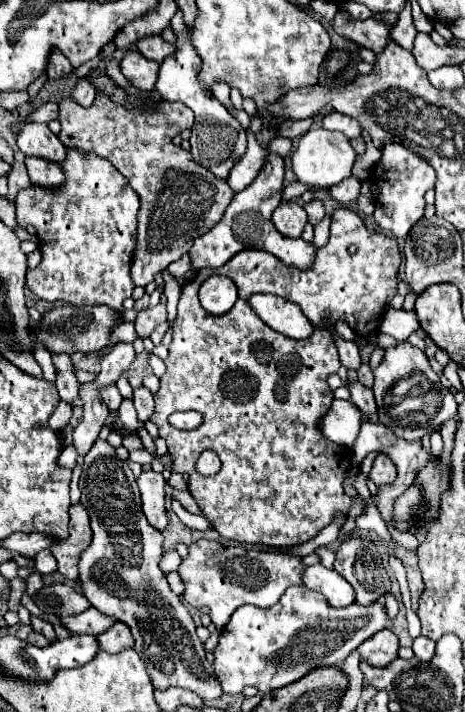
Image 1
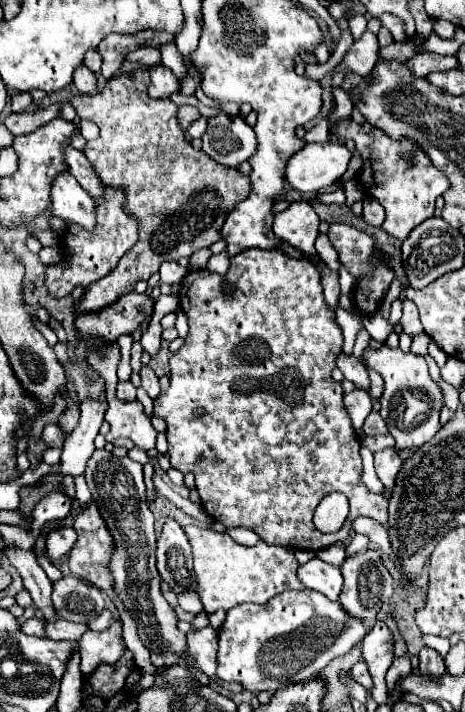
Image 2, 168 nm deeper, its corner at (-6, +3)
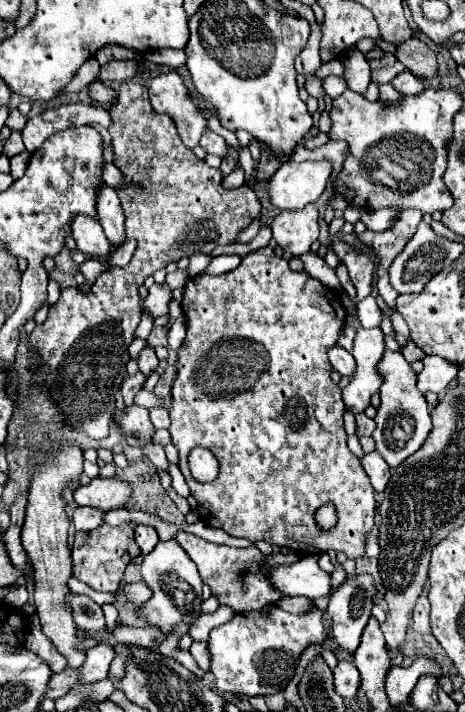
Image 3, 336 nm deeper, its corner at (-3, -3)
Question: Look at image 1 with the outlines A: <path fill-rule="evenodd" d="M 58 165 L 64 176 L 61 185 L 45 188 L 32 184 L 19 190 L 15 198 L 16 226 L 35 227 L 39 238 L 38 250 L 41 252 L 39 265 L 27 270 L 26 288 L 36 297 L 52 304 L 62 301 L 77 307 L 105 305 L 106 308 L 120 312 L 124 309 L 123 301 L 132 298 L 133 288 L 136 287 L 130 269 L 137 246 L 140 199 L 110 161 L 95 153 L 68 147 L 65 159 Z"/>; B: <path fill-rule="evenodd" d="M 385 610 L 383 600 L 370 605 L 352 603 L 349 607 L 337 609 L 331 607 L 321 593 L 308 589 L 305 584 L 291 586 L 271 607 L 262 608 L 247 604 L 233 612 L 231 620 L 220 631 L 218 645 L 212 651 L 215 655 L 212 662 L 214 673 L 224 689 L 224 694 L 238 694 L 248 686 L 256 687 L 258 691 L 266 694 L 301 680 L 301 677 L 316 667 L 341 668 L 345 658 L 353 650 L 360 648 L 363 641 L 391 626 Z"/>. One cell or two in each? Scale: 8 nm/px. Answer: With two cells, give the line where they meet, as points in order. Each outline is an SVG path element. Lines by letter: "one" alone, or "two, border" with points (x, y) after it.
A: one
B: one

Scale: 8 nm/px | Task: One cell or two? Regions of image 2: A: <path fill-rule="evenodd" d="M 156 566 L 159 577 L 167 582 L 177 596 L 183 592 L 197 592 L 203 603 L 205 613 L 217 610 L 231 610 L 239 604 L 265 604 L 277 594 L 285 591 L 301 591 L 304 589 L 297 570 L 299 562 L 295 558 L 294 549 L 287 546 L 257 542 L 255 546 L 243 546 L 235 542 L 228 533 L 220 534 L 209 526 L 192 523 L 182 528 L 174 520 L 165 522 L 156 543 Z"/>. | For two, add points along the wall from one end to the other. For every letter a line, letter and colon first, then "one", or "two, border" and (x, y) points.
A: two, border (184, 528), (183, 531), (191, 546), (193, 571), (197, 584), (196, 591)

